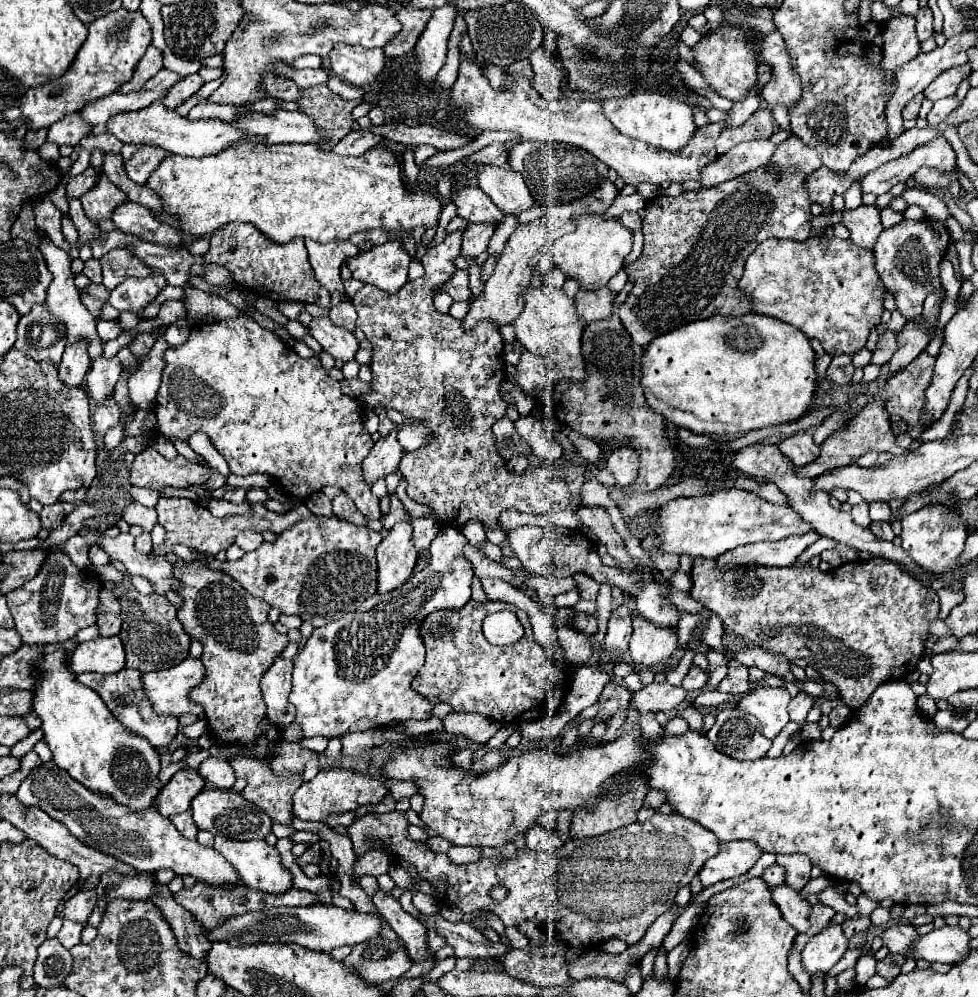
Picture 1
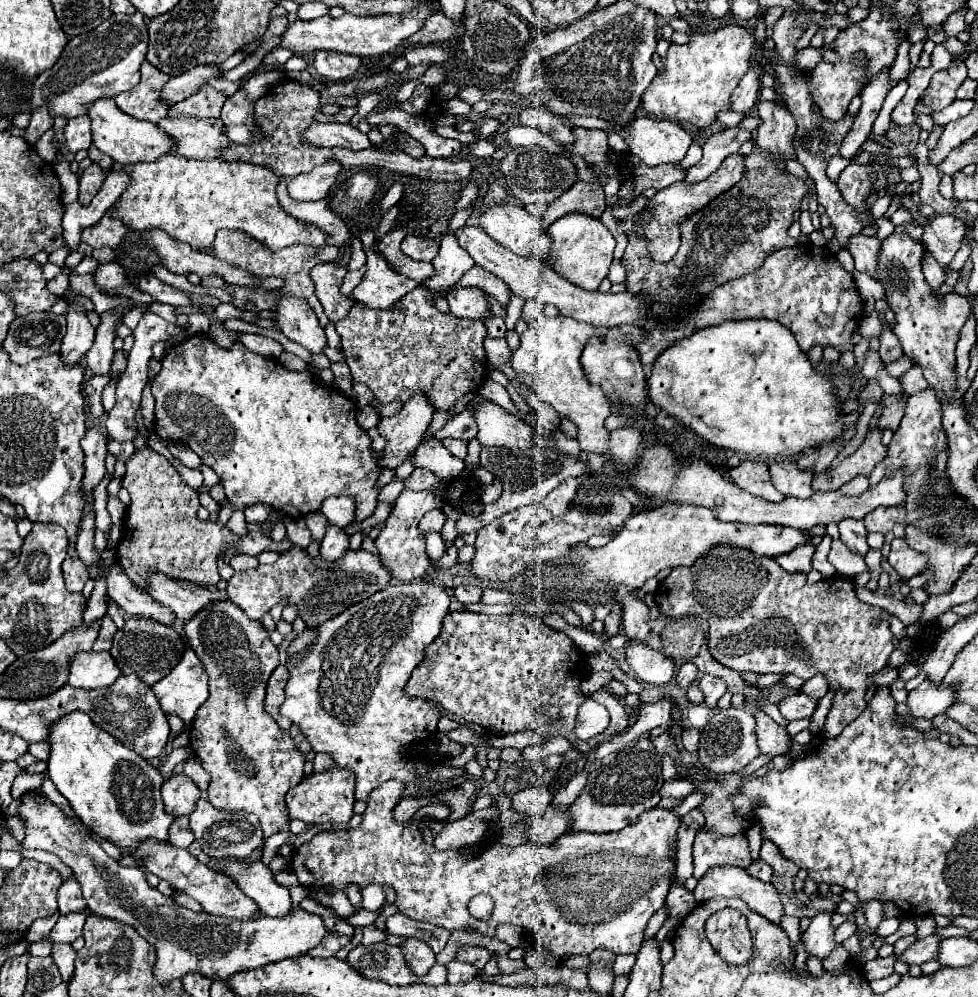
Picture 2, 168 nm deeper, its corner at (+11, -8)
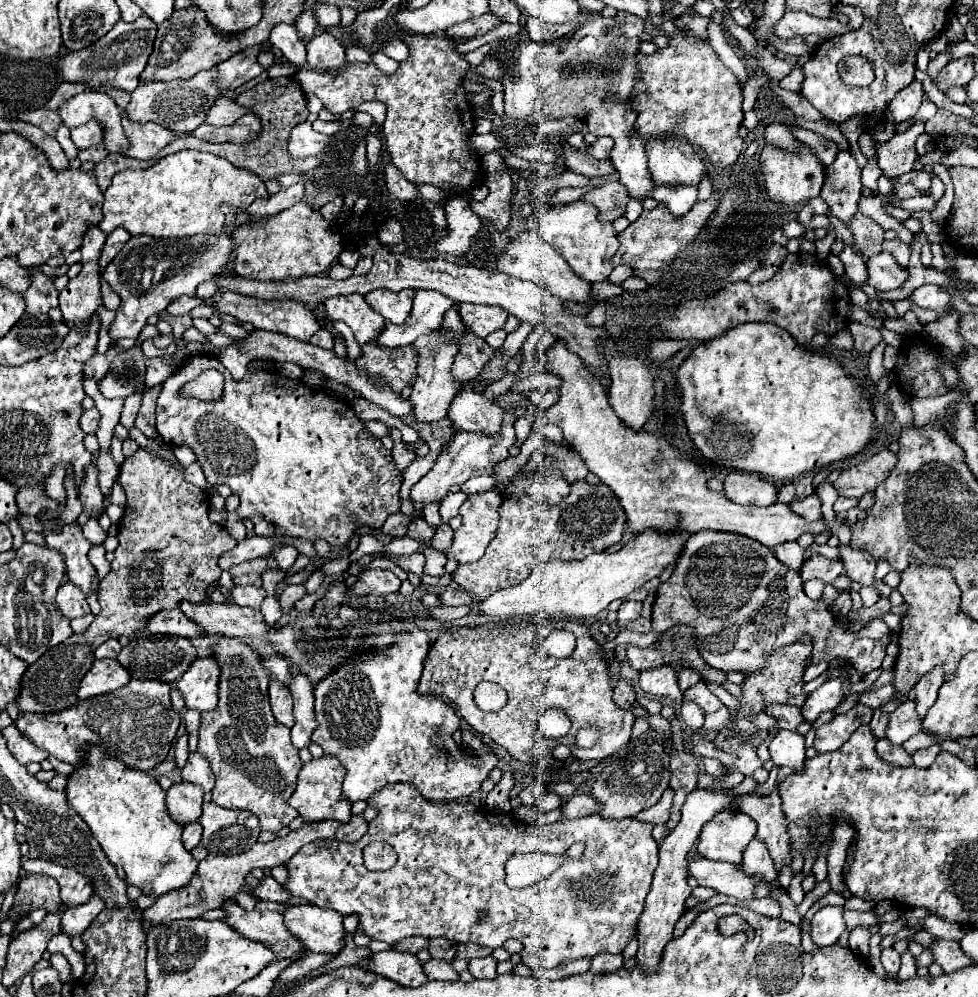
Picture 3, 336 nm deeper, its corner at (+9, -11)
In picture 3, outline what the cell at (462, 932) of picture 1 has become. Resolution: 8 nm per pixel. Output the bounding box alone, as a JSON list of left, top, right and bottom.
[468,956,496,978]

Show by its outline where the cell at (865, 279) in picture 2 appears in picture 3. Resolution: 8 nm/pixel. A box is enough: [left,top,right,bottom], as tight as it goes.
[910,284,956,316]

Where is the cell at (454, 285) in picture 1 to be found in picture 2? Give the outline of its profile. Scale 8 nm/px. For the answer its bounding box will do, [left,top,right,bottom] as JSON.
[446,287,492,319]

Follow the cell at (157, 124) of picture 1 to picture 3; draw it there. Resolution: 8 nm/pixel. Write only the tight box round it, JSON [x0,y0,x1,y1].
[58,90,126,152]

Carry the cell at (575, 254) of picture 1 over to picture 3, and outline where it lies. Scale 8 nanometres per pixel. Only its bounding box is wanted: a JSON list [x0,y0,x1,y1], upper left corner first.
[542,200,618,282]

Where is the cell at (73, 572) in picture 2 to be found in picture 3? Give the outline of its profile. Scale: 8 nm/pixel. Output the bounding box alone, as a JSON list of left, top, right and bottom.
[56,584,90,620]

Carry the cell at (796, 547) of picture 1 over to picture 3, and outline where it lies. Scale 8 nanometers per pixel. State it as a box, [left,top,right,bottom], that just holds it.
[800,556,842,584]

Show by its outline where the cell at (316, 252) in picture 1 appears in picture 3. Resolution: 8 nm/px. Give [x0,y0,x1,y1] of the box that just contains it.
[324,294,386,344]

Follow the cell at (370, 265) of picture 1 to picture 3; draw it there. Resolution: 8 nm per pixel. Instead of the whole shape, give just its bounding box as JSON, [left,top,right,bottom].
[366,290,414,324]

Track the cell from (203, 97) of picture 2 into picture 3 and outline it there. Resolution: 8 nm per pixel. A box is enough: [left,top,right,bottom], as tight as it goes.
[206,98,252,126]

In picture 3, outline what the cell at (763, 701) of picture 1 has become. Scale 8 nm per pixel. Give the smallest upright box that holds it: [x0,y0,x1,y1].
[770,730,804,772]

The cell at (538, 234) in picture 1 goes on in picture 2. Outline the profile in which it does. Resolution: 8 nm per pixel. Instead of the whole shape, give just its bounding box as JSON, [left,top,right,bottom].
[540,179,606,229]

